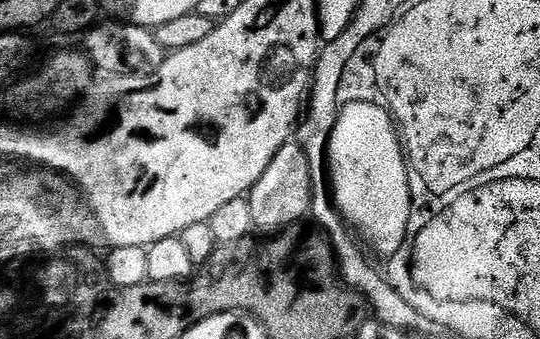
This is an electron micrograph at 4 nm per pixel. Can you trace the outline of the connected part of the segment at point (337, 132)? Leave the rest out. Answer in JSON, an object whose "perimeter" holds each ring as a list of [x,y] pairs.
{"perimeter":[[[370,105],[341,109],[338,116],[327,141],[327,169],[331,172],[329,193],[333,205],[343,221],[363,241],[367,240],[366,248],[371,248],[372,254],[393,256],[392,250],[400,246],[403,234],[413,225],[413,210],[407,205],[409,194],[407,185],[403,185],[403,165],[399,165],[395,137],[391,137],[391,129],[387,129],[387,117]]]}

